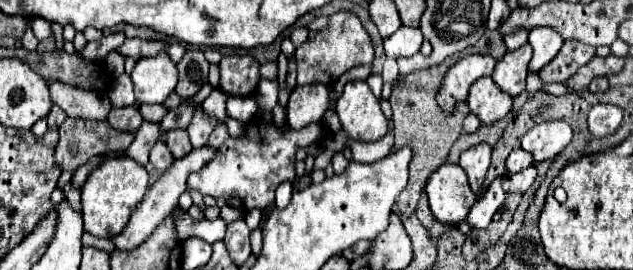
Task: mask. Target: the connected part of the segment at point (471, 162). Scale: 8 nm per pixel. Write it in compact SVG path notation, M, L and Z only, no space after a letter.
M484 142L460 154L460 166L468 174L470 188L476 196L482 194L482 182L486 178L488 168L490 168L490 154L492 154L492 148Z

